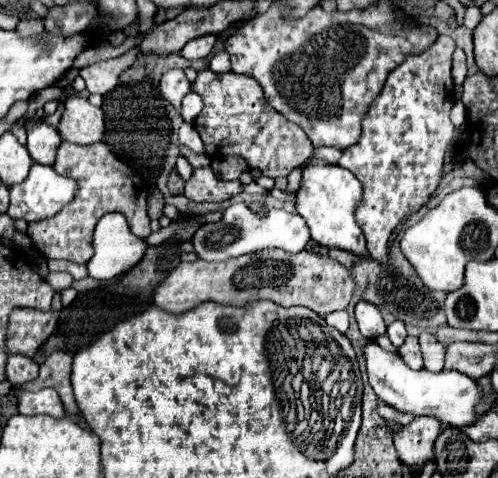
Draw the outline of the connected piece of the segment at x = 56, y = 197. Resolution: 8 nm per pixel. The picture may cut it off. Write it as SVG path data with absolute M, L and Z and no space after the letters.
M34 163L32 169L30 169L30 175L26 177L26 181L20 183L20 185L10 187L8 215L12 219L24 219L28 223L48 219L48 217L54 217L64 205L68 205L72 201L74 193L76 193L76 181L56 175L56 171L52 167L48 167L48 165Z

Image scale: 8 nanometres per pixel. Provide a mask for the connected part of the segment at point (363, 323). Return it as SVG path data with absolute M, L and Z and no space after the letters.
M360 301L360 303L356 305L356 321L358 321L360 333L362 333L366 339L376 339L378 335L386 333L384 319L382 319L378 307L372 305L372 303Z

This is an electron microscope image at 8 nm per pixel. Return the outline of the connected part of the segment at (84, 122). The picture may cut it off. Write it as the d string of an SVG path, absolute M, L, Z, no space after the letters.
M82 95L66 99L66 109L58 123L58 133L64 141L76 145L96 143L104 137L104 111L88 103Z

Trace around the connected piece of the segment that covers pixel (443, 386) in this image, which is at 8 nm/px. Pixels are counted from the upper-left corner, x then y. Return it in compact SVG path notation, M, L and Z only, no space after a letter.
M366 341L362 355L366 359L366 371L368 371L368 383L390 407L402 411L402 413L414 413L414 415L432 415L440 419L442 423L454 425L454 427L464 427L468 423L474 423L478 415L474 413L476 403L482 399L480 387L474 383L464 373L456 371L440 371L440 373L430 373L426 369L412 371L398 353L382 349L376 341Z

